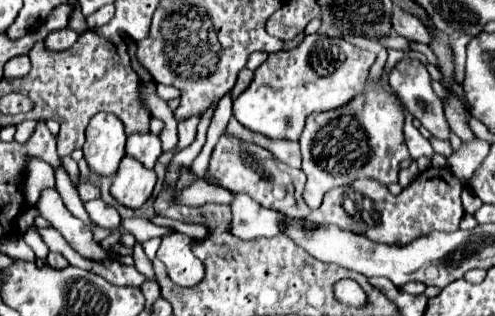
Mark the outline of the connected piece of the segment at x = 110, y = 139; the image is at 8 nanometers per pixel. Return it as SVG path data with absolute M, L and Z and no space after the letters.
M96 114L86 128L84 158L90 172L98 176L114 176L124 156L126 134L122 122L114 114Z

